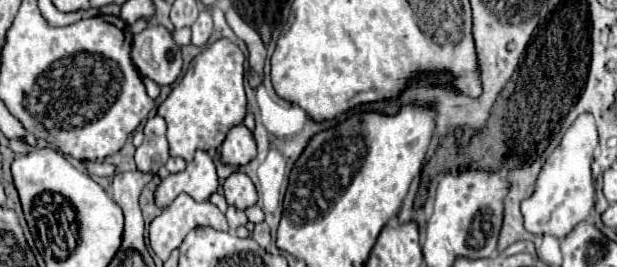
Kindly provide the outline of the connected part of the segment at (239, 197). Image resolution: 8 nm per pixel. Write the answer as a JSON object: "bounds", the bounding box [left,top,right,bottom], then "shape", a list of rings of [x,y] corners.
{"bounds":[224,173,258,209],"shape":[[[232,173],[226,181],[224,181],[224,195],[226,195],[226,201],[238,209],[246,209],[250,205],[256,203],[258,195],[256,195],[256,187],[254,183],[250,181],[250,177],[246,173]]]}

